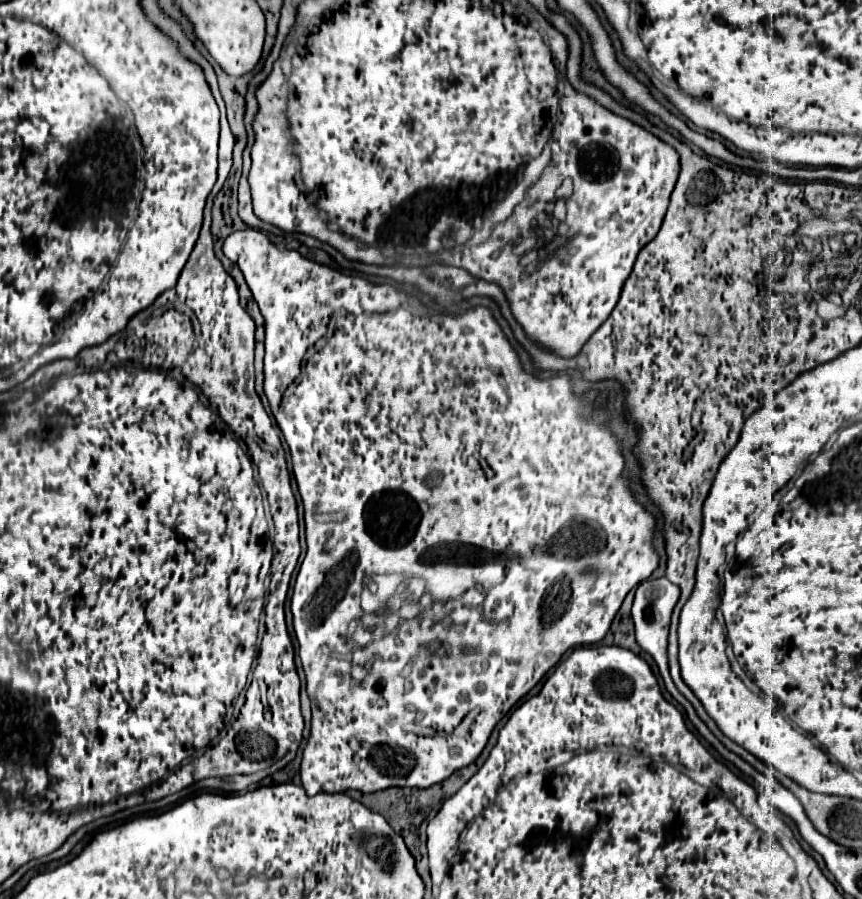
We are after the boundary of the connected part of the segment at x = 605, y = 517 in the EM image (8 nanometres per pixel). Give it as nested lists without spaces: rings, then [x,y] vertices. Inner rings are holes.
[[[257,229],[231,233],[223,241],[223,253],[243,271],[245,281],[253,291],[253,297],[259,303],[261,315],[265,319],[265,395],[269,399],[271,413],[289,445],[292,472],[297,479],[299,495],[305,507],[307,555],[299,569],[291,597],[293,625],[299,641],[299,657],[307,677],[307,693],[311,699],[313,715],[311,737],[301,761],[301,783],[309,795],[317,795],[319,791],[345,793],[349,789],[375,793],[387,787],[431,787],[437,781],[445,781],[453,771],[471,765],[487,745],[493,727],[523,695],[527,695],[531,687],[543,679],[551,667],[559,663],[559,659],[569,649],[601,641],[609,631],[625,595],[641,581],[645,581],[659,565],[659,557],[651,545],[655,519],[639,503],[635,503],[633,495],[627,493],[627,487],[623,485],[623,455],[619,441],[608,427],[614,414],[614,405],[612,401],[607,401],[601,408],[594,408],[593,402],[600,397],[600,392],[591,389],[583,395],[575,394],[571,378],[566,374],[552,374],[541,381],[525,373],[501,327],[485,307],[471,309],[465,315],[435,313],[433,317],[433,311],[423,307],[415,297],[405,295],[391,285],[373,285],[363,277],[341,275],[325,265],[301,257],[297,251],[277,249]],[[335,309],[345,309],[347,315],[337,323],[337,333],[331,337],[331,341],[327,341],[327,347],[309,359],[305,375],[301,375],[301,359],[305,351],[313,347],[319,337],[323,337],[329,317]],[[297,385],[309,385],[313,389],[319,387],[319,397],[329,397],[329,409],[323,411],[323,407],[315,407],[315,411],[305,411],[305,401],[297,399],[305,395],[305,391],[301,391],[303,387]],[[337,511],[345,511],[345,519],[321,519],[323,515],[333,515]],[[383,513],[391,515],[391,523],[387,527],[379,525],[379,517]],[[367,573],[403,573],[405,581],[411,581],[411,593],[401,605],[395,605],[393,611],[383,613],[381,627],[385,645],[379,645],[377,657],[367,659],[371,661],[367,663],[367,677],[351,677],[353,655],[349,645],[349,631],[351,623],[361,619],[359,581]]]

